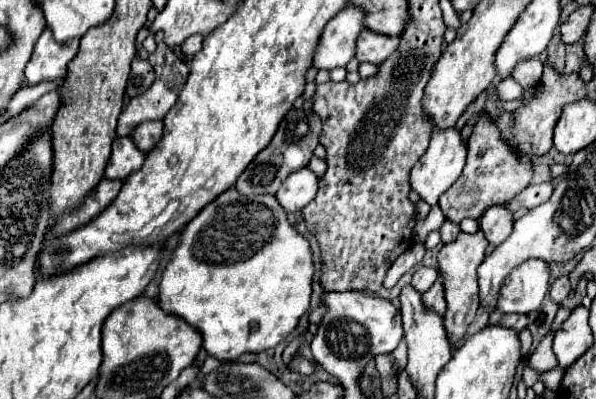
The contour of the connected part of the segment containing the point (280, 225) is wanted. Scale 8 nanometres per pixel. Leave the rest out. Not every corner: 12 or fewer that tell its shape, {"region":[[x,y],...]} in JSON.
{"region":[[224,191],[158,303],[220,361],[310,305],[310,243],[274,195]]}

